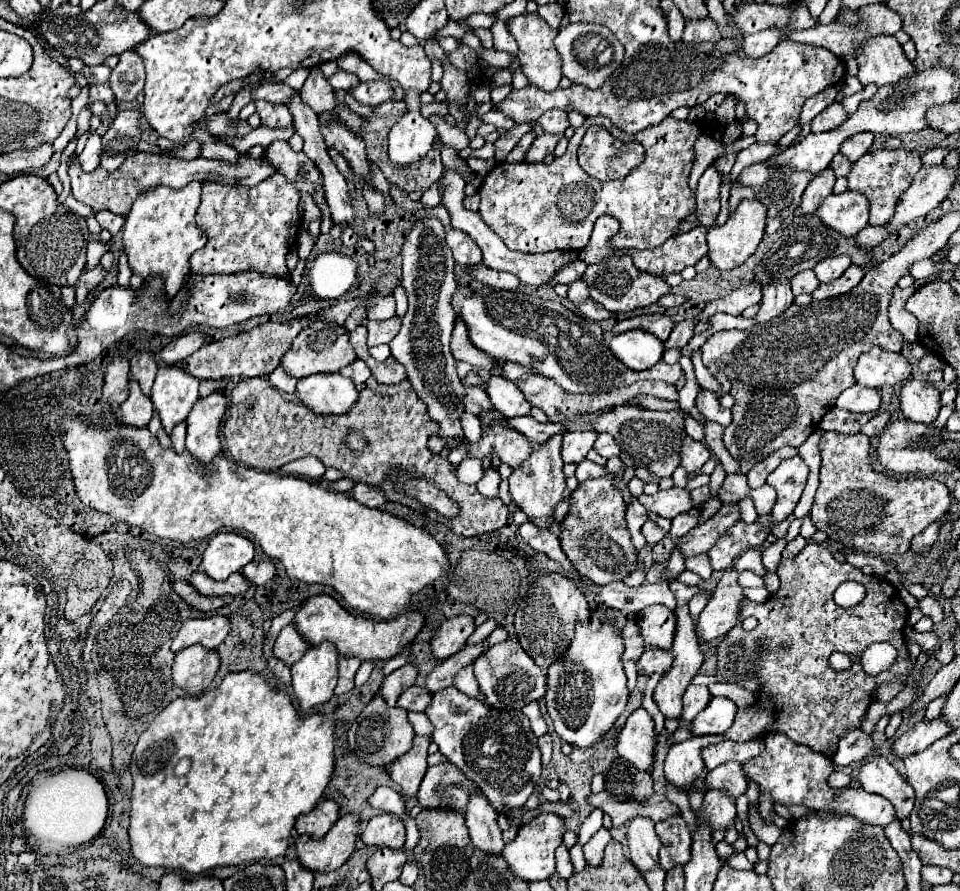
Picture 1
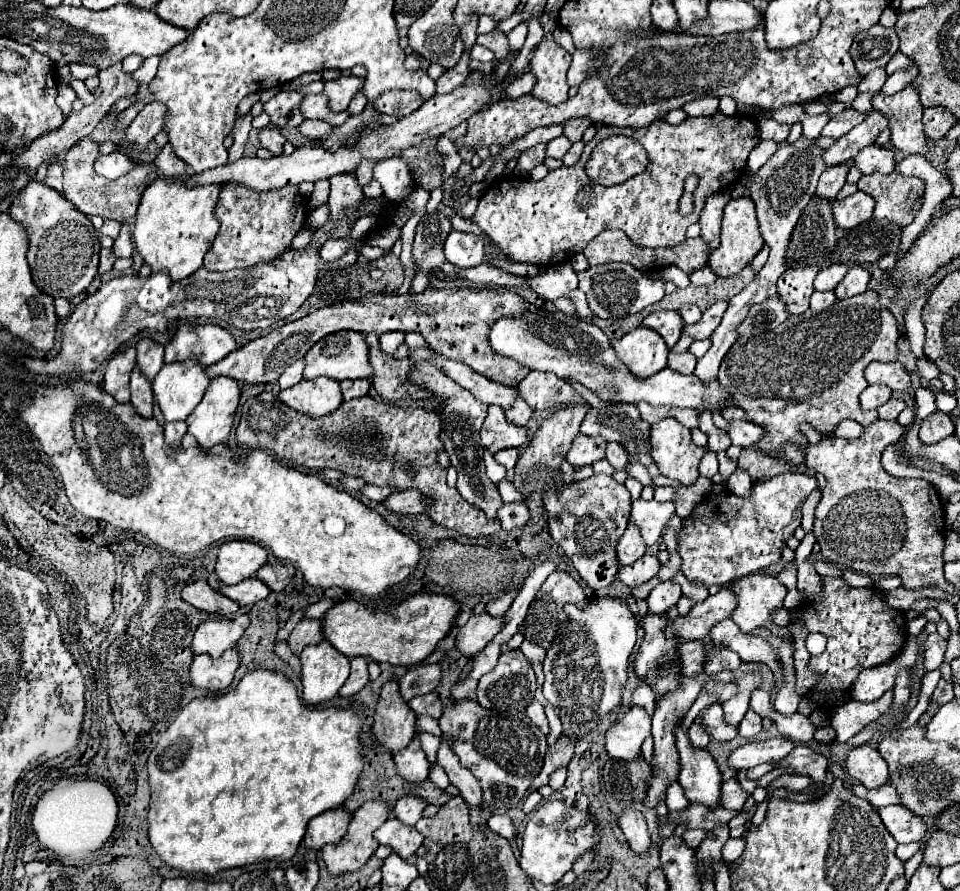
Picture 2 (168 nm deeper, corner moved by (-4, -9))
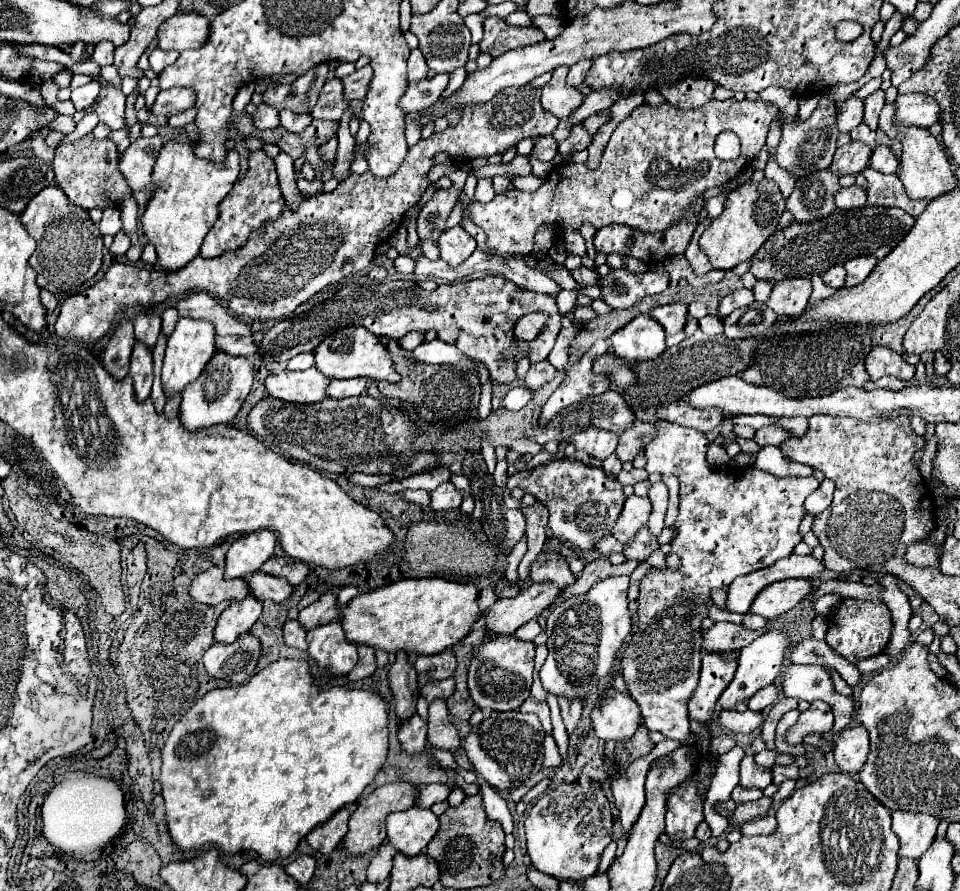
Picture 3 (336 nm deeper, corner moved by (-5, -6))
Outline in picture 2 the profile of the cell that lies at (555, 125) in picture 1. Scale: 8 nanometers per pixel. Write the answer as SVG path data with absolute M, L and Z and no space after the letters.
M570 119L566 123L562 123L564 127L564 135L574 143L574 141L580 141L582 139L582 133L584 129L590 125L588 119Z

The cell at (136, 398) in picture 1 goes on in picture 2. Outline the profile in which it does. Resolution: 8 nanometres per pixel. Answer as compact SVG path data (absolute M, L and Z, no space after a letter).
M138 367L132 371L130 391L132 391L130 403L134 405L136 413L138 413L140 417L144 417L144 419L152 419L152 407L154 407L152 385L150 385L150 381L138 371Z

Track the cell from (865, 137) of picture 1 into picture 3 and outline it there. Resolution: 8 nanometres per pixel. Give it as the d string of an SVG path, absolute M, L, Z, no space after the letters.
M877 146L873 150L869 166L879 170L879 172L891 172L893 174L893 172L899 170L899 160L897 160L897 156L887 146Z

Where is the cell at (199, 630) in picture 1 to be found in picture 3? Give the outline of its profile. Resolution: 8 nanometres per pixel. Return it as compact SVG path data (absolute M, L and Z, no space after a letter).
M249 594L241 602L231 602L231 606L219 616L215 642L235 642L237 636L247 632L257 622L257 618L261 616L261 608L261 602L253 594Z

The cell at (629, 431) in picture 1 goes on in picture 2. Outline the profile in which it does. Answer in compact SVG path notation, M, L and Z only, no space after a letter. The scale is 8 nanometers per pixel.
M616 403L610 405L608 409L590 409L580 425L580 433L598 437L602 435L606 441L616 441L620 443L628 453L650 453L650 423L640 419L640 413L636 405L626 405L626 403Z

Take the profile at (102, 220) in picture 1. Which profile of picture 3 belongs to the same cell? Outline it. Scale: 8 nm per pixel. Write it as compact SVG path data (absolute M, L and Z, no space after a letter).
M105 208L103 210L99 230L101 230L101 234L111 234L111 236L115 236L121 230L121 216L119 216L117 208Z

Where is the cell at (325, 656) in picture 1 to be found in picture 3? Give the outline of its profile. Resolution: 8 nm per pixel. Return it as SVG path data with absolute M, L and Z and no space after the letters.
M341 622L317 626L307 632L309 654L323 670L331 674L347 674L357 664L357 646L351 644Z

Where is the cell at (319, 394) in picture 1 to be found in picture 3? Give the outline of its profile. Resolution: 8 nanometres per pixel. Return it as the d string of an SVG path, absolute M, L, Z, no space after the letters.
M315 366L303 372L285 370L281 374L269 374L265 378L265 388L273 398L293 404L311 404L327 398L327 384L329 378L323 376Z

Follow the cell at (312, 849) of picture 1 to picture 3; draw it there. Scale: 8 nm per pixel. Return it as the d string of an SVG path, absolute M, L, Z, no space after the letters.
M393 782L393 784L387 784L387 786L381 786L377 788L375 792L371 792L367 798L363 798L357 806L357 810L351 814L351 820L349 820L349 832L343 840L343 846L349 854L365 854L367 850L371 848L379 848L385 838L387 838L387 826L385 826L385 818L389 816L389 812L395 812L395 810L409 810L411 806L415 806L415 800L417 800L417 794L419 794L419 788L411 782Z

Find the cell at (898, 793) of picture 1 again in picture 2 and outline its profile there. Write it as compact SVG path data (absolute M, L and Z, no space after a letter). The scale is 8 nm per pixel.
M870 745L856 747L846 757L846 769L850 777L858 779L866 789L878 789L888 783L888 763Z

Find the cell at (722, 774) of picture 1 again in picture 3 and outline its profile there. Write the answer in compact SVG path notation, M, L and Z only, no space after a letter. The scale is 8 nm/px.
M761 750L757 756L755 756L755 762L765 766L765 768L771 768L777 760L777 750Z

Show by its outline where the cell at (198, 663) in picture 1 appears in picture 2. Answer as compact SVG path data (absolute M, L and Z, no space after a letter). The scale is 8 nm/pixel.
M236 649L226 651L220 659L212 659L210 655L196 655L190 667L190 683L208 693L224 691L238 669L238 653Z

